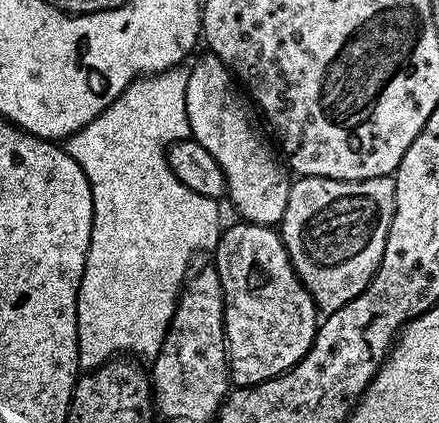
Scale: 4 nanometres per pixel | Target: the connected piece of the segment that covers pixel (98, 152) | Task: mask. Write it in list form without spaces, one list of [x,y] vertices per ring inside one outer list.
[[[184,66],[136,80],[94,122],[66,141],[66,151],[82,166],[92,187],[92,233],[76,299],[81,369],[100,368],[121,354],[155,358],[168,333],[180,289],[193,267],[192,259],[199,252],[211,253],[220,240],[221,205],[202,194],[194,194],[190,186],[182,186],[166,155],[171,145],[189,139],[192,134],[186,114],[187,81],[188,68]]]

